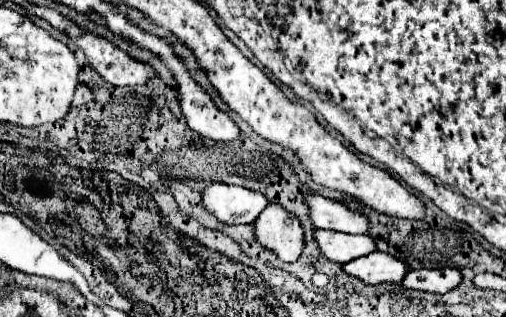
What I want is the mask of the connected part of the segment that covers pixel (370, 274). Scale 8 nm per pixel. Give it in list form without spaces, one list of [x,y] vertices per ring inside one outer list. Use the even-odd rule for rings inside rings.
[[[373,251],[365,257],[359,257],[357,261],[349,261],[343,265],[343,269],[363,279],[365,283],[377,285],[377,283],[401,283],[405,275],[409,273],[409,265],[403,259],[397,259],[383,251]]]

